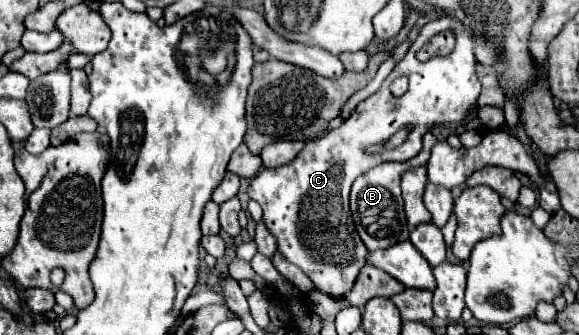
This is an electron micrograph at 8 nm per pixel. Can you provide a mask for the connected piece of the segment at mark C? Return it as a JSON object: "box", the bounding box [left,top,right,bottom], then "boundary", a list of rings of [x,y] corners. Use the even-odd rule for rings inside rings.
{"box":[248,16,482,296],"boundary":[[[450,16],[430,20],[410,46],[404,60],[398,62],[384,80],[382,88],[360,102],[340,128],[326,132],[316,140],[308,140],[292,162],[272,170],[260,170],[250,180],[248,196],[260,202],[268,230],[278,238],[278,250],[284,252],[284,256],[298,268],[302,268],[302,272],[312,278],[320,292],[328,296],[346,296],[356,282],[360,268],[364,266],[364,256],[368,256],[368,248],[364,248],[364,242],[360,240],[350,216],[348,194],[352,182],[380,162],[406,162],[420,154],[422,136],[436,124],[458,124],[466,120],[476,106],[480,90],[482,84],[476,74],[474,32]],[[444,30],[456,32],[454,52],[426,64],[418,62],[416,52],[426,46],[432,36]],[[400,76],[406,76],[410,86],[406,94],[396,98],[390,92],[390,84]],[[404,124],[414,124],[414,130],[402,146],[382,152],[368,152],[370,146],[388,142],[390,136]]]}

